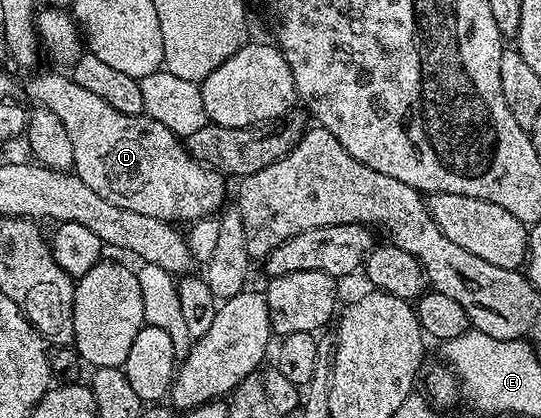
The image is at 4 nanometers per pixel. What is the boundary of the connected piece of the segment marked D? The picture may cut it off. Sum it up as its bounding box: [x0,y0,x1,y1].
[30,71,226,225]

